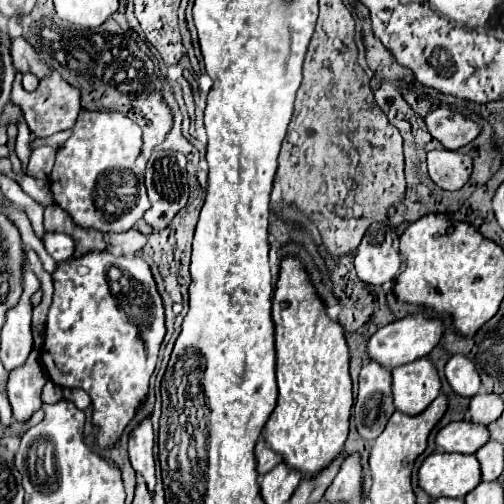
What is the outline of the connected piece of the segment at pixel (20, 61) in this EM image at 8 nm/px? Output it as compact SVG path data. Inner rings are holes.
M10 37L10 55L18 71L22 73L32 71L34 75L38 75L38 79L48 75L48 65L38 57L38 53L32 49L32 45L24 37Z

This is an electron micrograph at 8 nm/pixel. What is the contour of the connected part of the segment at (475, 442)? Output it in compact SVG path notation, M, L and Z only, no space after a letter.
M452 421L436 435L436 447L444 453L474 454L486 441L486 427L472 421Z

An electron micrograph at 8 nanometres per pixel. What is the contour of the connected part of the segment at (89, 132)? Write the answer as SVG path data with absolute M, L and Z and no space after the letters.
M80 109L78 119L70 131L72 131L70 139L56 151L56 163L50 181L50 189L54 193L56 203L64 211L68 211L74 223L80 227L92 227L102 233L128 231L138 219L142 219L142 215L150 207L144 189L144 179L134 173L134 161L142 151L142 129L132 119L116 111Z

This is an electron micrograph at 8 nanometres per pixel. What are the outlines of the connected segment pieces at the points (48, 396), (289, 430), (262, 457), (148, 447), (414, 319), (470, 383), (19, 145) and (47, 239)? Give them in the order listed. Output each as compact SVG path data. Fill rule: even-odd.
M48 381L48 385L46 385L44 391L42 391L42 401L44 401L44 403L56 403L56 401L60 401L60 399L62 399L60 387L54 385L52 381Z
M282 259L280 277L272 301L272 319L274 319L274 339L276 339L276 379L278 379L278 403L268 423L264 425L266 445L282 455L282 463L290 469L302 473L304 479L320 475L328 465L340 457L344 443L348 439L350 427L350 409L352 409L352 381L348 373L348 345L344 341L344 331L336 321L332 321L322 301L316 297L316 291L304 271L304 265L294 259Z
M262 437L258 439L254 453L256 453L256 463L258 463L256 471L258 471L258 475L260 475L260 477L262 477L262 475L266 475L268 471L272 471L272 469L280 463L280 457L276 457L276 455L274 455L266 445L264 445Z
M150 415L144 417L136 429L128 437L128 453L134 471L146 481L148 489L154 491L156 477L154 477L154 435L152 435L152 421Z
M408 315L400 321L394 321L394 323L382 327L380 331L376 331L368 339L368 355L372 361L376 361L384 369L392 371L398 365L404 365L404 363L410 363L410 361L416 361L416 359L428 355L438 345L442 331L444 331L444 327L442 327L440 319L434 319L430 315Z
M454 355L448 359L444 367L444 375L452 391L460 397L472 397L478 393L480 387L480 375L476 373L470 359L464 355Z
M20 119L18 124L18 135L16 139L16 154L22 162L22 169L27 175L27 164L32 153L30 148L30 130L24 119Z
M44 233L42 243L54 261L64 261L74 253L74 241L66 233Z

